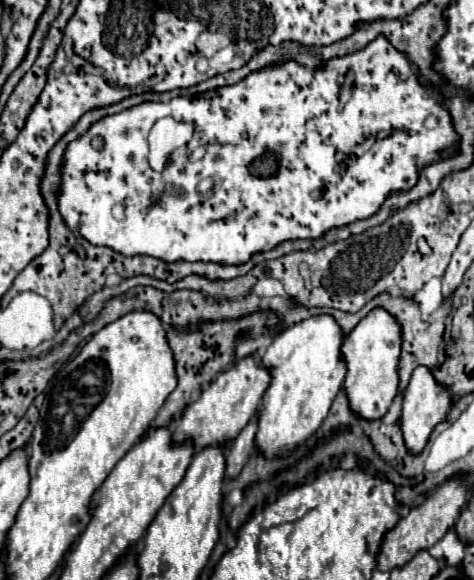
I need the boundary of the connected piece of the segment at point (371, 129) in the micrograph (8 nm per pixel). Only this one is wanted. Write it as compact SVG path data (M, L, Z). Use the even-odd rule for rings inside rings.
M383 36L359 52L329 60L325 68L319 70L319 76L283 76L275 94L263 90L263 78L267 78L267 68L249 74L233 86L209 90L193 98L187 108L181 108L179 102L173 100L169 104L143 102L89 126L83 138L67 146L61 168L57 208L67 228L77 230L95 246L107 246L123 256L145 254L165 262L203 260L241 264L247 262L251 254L267 252L283 240L321 238L329 228L369 218L379 210L389 192L411 188L423 166L439 156L451 154L455 136L447 136L447 130L453 130L449 112L437 96L423 98L427 88L417 82L415 68ZM251 110L255 110L259 118L251 122L251 130L247 130L243 138L235 138L239 126L243 126L243 114L251 114ZM165 112L175 114L175 118L191 118L201 140L215 136L215 142L209 140L211 146L207 146L199 162L155 172L147 162L147 134L153 122L163 118ZM427 116L437 118L437 128L425 128ZM339 152L349 154L341 164L343 170L335 160ZM267 154L281 158L277 174L253 174L251 164Z

